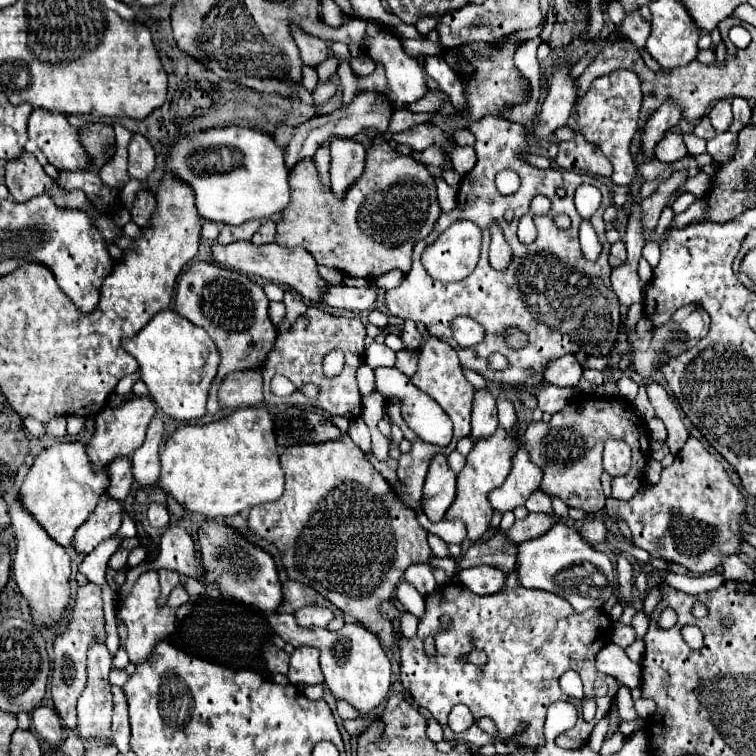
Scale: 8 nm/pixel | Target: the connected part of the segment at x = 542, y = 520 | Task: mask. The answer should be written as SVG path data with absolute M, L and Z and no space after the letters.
M528 514L526 518L522 520L516 520L514 526L506 532L506 536L520 544L520 542L526 542L530 538L538 538L542 536L544 532L548 532L552 528L552 524L560 522L562 518L558 514Z

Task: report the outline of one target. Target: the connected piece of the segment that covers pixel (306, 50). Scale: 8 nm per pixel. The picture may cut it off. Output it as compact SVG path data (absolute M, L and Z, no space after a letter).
M290 22L290 30L292 30L292 36L300 48L300 56L302 60L308 64L308 66L316 66L320 64L322 60L328 58L328 44L326 40L322 38L316 38L312 34L304 34L304 30L300 30L300 26L296 26L294 22Z

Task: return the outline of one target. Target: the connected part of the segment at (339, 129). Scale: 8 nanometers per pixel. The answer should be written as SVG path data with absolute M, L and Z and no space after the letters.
M360 92L360 94L354 96L354 100L348 106L340 106L332 114L316 116L312 120L300 124L296 128L290 144L286 146L286 166L292 168L302 158L314 156L314 152L318 150L318 146L330 142L332 138L352 138L354 134L364 132L368 128L374 128L374 130L378 130L378 132L384 134L388 130L390 116L392 116L392 104L388 102L388 98L384 94L378 94L378 92Z

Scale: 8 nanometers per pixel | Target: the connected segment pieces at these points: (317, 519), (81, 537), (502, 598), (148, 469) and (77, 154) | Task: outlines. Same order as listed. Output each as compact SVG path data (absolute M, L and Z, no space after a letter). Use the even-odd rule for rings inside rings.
M350 436L322 444L290 446L282 452L280 464L286 474L286 490L276 502L260 504L250 510L250 530L280 548L286 572L292 580L314 588L342 612L354 616L360 624L378 634L382 644L392 650L396 632L392 622L380 614L380 604L392 600L408 566L430 564L434 554L426 540L428 532L418 524L414 510L396 500L392 486L370 464Z
M104 494L90 518L76 530L72 544L82 556L90 554L102 540L114 536L120 530L124 514L124 504Z
M516 570L508 574L508 586L492 596L472 594L472 590L462 584L446 584L444 588L436 588L436 592L426 598L426 614L418 622L416 638L400 638L400 680L412 698L442 724L446 740L462 738L474 746L484 746L494 740L478 726L470 726L460 734L452 732L448 728L448 714L454 704L466 704L474 718L492 718L500 740L510 738L516 734L520 724L526 724L520 732L520 742L528 748L538 748L544 744L544 720L548 706L556 700L572 702L578 708L578 722L574 728L562 732L556 738L556 744L560 748L578 750L588 742L594 726L604 718L604 714L608 714L612 704L610 700L618 690L618 682L594 668L594 656L610 642L610 634L612 622L604 610L586 610L578 614L556 594L548 594L544 590L524 590L516 582ZM442 614L450 616L448 628L440 626ZM470 634L474 640L470 640ZM428 636L436 640L436 658L424 656L422 644ZM474 648L486 652L488 662L484 666L462 664L458 660ZM568 668L582 676L584 694L592 696L596 702L596 718L592 722L582 718L582 702L566 696L558 686L558 678ZM596 678L608 680L608 694L602 698L596 698L592 690Z
M154 416L148 426L144 444L132 456L132 464L134 464L132 474L140 486L152 486L160 476L158 454L160 454L162 438L164 438L164 422L158 416Z
M36 108L28 120L28 138L58 170L88 170L92 158L82 148L78 128L56 112Z

